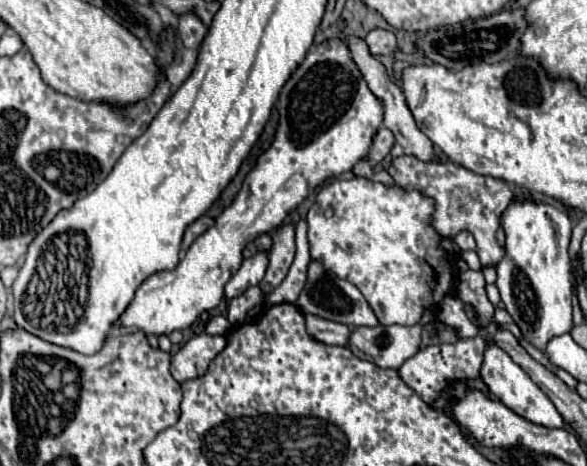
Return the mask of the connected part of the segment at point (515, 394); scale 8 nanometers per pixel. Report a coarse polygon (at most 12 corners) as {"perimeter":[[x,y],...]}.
{"perimeter":[[495,342],[481,378],[509,410],[563,428],[545,392]]}

